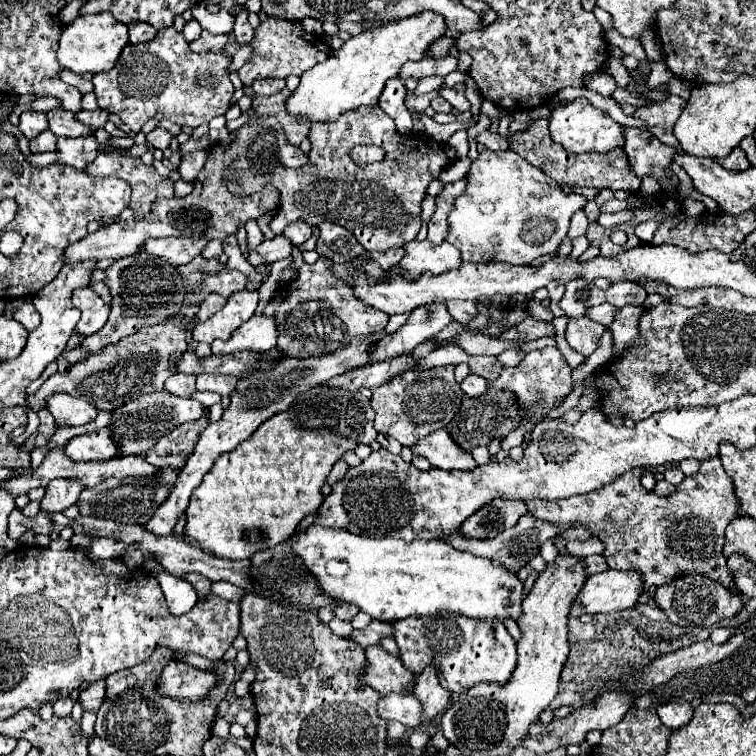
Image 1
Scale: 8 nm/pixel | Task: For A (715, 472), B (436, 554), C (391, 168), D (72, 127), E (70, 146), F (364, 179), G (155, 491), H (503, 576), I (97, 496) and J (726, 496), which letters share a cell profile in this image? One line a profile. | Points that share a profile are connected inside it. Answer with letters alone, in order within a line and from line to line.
A J
B H
C F
D
E
G I

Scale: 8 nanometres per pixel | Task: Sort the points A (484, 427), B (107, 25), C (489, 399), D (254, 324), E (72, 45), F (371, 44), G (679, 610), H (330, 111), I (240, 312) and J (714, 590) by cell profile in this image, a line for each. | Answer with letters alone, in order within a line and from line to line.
A C
B E
D
F H
G J
I

